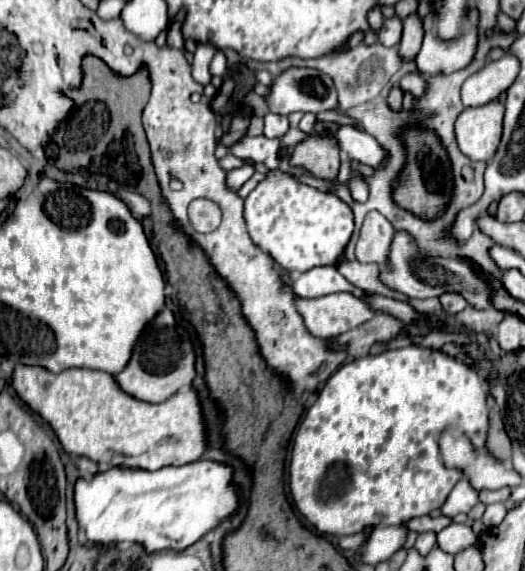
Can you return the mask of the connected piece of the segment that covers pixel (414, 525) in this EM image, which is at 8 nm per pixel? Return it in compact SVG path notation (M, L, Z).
M424 515L424 517L414 517L414 519L406 521L404 527L408 531L418 531L418 533L420 531L434 531L434 533L438 533L444 527L448 527L450 523L452 523L452 519L444 517L444 515L440 515L440 517L428 517L428 515Z

